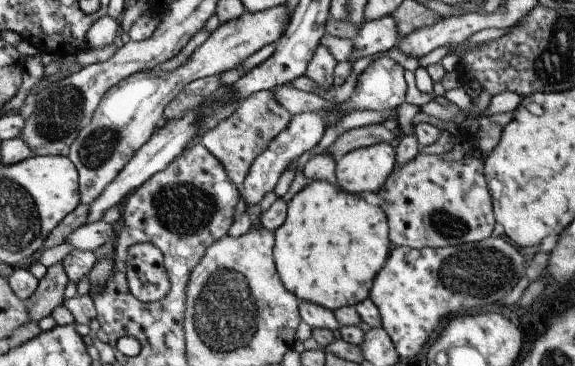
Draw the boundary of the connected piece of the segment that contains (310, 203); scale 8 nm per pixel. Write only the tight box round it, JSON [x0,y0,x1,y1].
[272,181,391,311]

